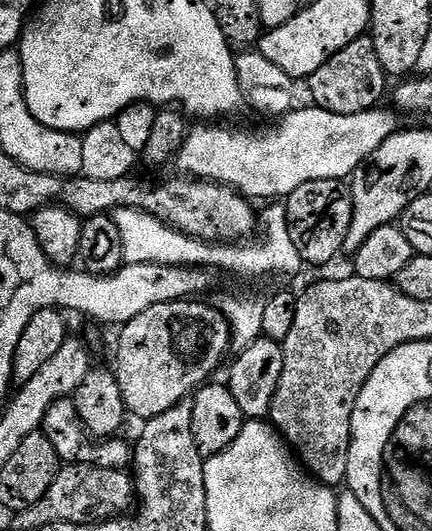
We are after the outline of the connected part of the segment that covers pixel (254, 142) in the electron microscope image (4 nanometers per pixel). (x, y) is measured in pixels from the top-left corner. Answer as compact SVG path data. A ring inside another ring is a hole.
M308 104L305 110L299 108L283 115L280 126L273 130L231 130L228 124L200 124L189 129L188 138L176 157L174 166L181 175L193 180L217 182L219 186L228 186L249 200L272 198L268 200L286 200L302 184L310 180L351 179L352 175L364 165L364 161L379 148L391 134L397 133L397 115L390 114L385 108L358 112L354 116L342 116L326 112L321 106Z

